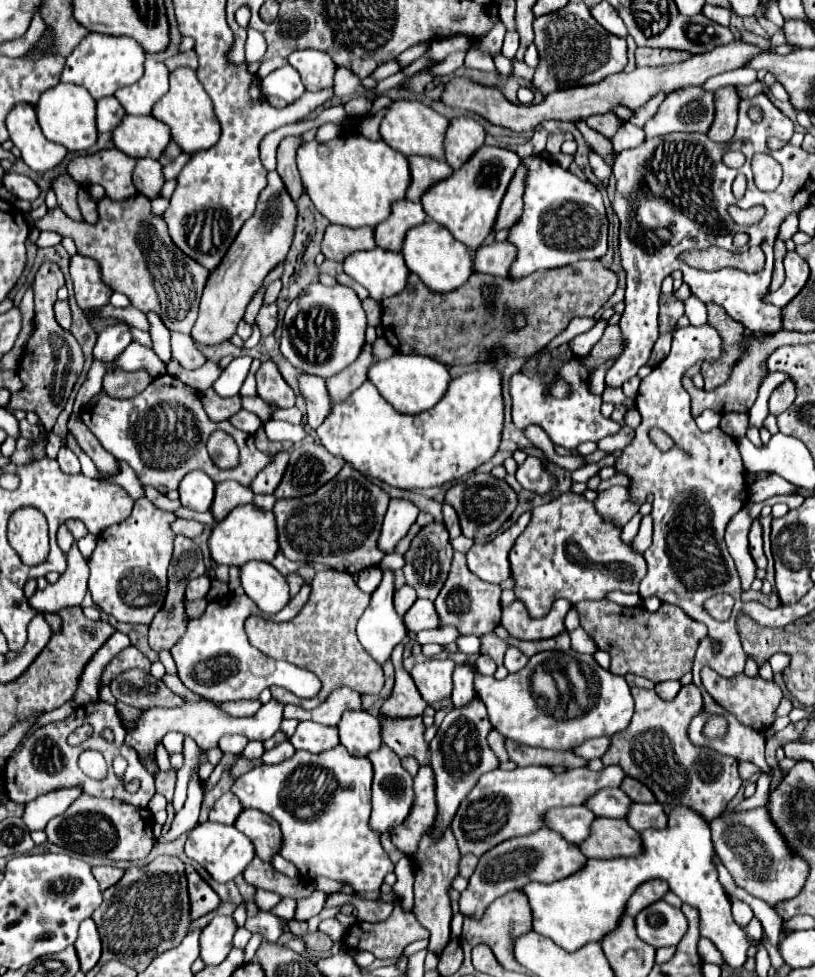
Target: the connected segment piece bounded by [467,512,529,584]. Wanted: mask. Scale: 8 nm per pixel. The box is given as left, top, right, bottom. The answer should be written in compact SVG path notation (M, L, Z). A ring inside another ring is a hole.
M529 512L521 514L517 522L513 522L505 532L497 534L495 540L489 540L485 544L475 544L471 552L467 552L467 566L469 570L479 576L485 582L501 584L509 574L509 550L517 536L525 530L529 522Z

